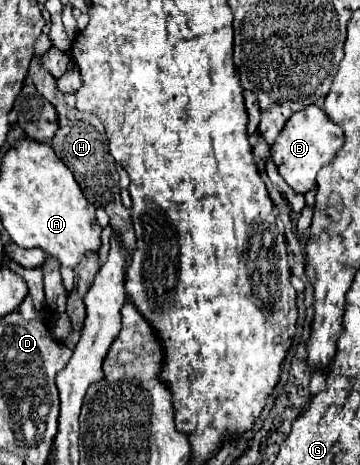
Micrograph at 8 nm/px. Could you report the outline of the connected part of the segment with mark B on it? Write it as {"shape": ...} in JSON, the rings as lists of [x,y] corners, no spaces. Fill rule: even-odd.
{"shape":[[[308,106],[290,116],[284,130],[270,146],[270,154],[278,166],[278,172],[284,178],[284,182],[296,194],[306,194],[316,186],[318,170],[324,168],[326,164],[330,164],[330,160],[334,160],[334,156],[338,154],[342,144],[344,144],[342,128],[334,126],[328,120],[328,116],[324,114],[324,110],[320,110],[318,106]]]}

